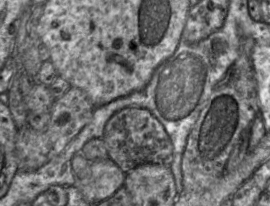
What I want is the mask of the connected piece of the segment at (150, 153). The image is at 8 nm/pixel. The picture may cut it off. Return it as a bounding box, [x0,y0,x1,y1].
[102,107,173,174]

